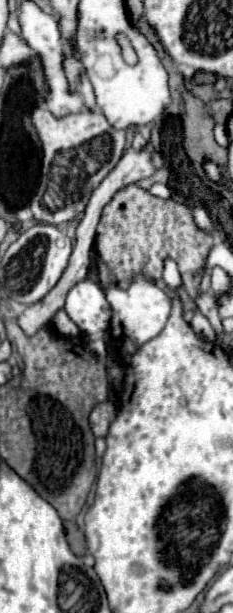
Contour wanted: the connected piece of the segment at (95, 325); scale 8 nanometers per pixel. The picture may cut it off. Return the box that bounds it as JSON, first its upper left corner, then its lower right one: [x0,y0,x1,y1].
[65,280,111,334]

